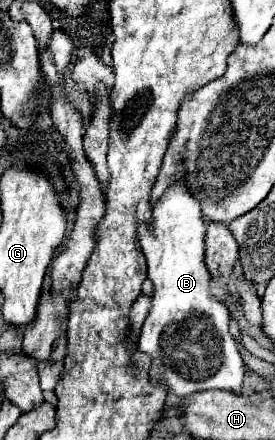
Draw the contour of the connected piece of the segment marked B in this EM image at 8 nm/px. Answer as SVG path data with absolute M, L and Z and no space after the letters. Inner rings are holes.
M176 175L172 185L166 189L162 199L152 209L152 229L148 223L138 225L138 237L142 251L148 261L148 279L152 281L152 305L140 331L138 349L152 355L152 383L168 385L168 393L188 397L196 393L196 387L218 387L234 393L242 391L244 361L238 353L236 341L228 333L230 311L228 307L210 293L210 273L204 263L204 235L206 223L202 221L200 203L192 197L184 183L184 175Z

